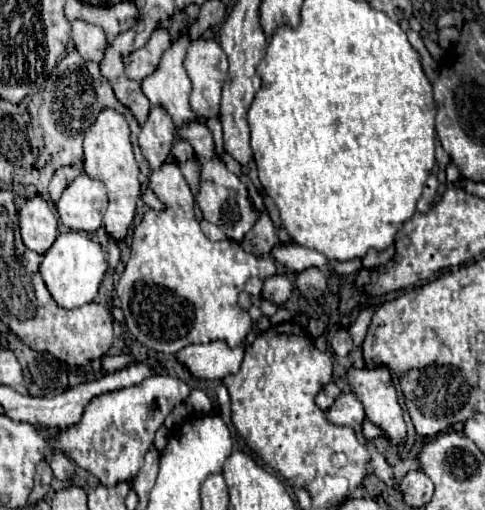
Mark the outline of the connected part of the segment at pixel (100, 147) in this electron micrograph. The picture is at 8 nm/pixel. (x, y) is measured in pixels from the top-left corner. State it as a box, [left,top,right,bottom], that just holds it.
[83,109,140,241]

